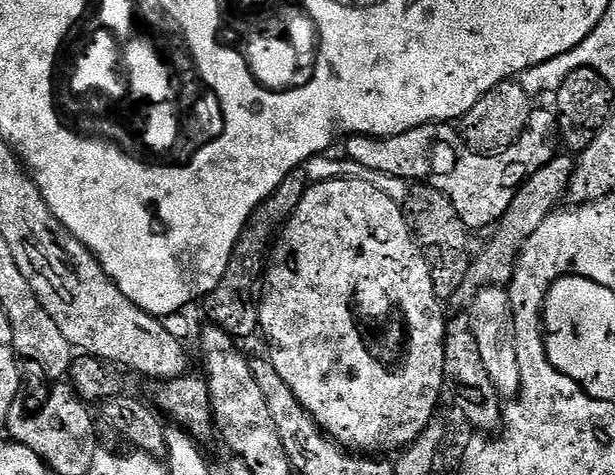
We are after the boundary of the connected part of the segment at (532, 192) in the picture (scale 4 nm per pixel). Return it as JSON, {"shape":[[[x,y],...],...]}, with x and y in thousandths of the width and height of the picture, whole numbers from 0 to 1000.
{"shape":[[[907,322],[896,339],[889,339],[889,347],[883,347],[883,356],[876,356],[876,364],[863,371],[842,398],[831,432],[824,432],[824,448],[818,448],[815,463],[800,480],[802,497],[797,499],[795,514],[777,537],[774,531],[772,543],[764,552],[759,583],[753,583],[753,600],[746,600],[746,608],[740,608],[740,617],[728,629],[732,648],[761,648],[780,611],[820,598],[834,585],[834,571],[841,564],[841,545],[854,520],[854,509],[860,505],[863,491],[870,491],[870,482],[876,482],[876,474],[883,474],[883,465],[889,465],[893,453],[907,442],[906,425],[920,417],[933,345],[930,324]]]}

